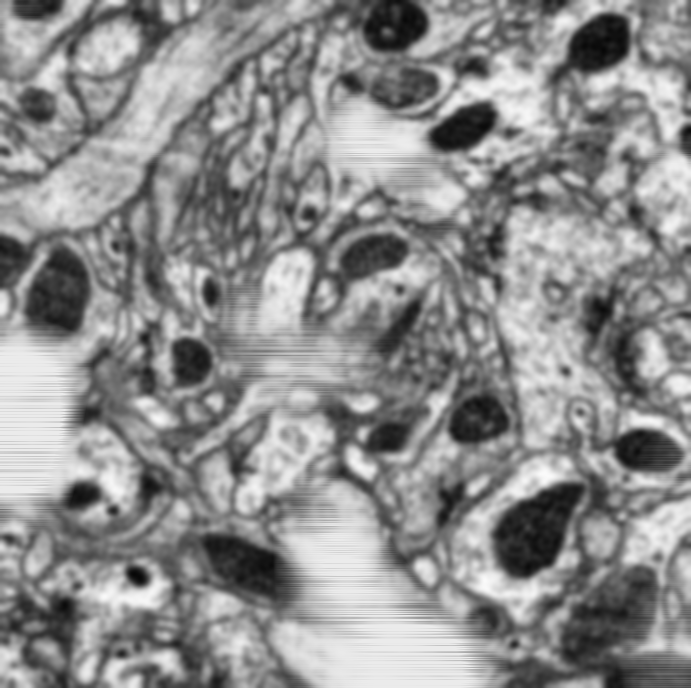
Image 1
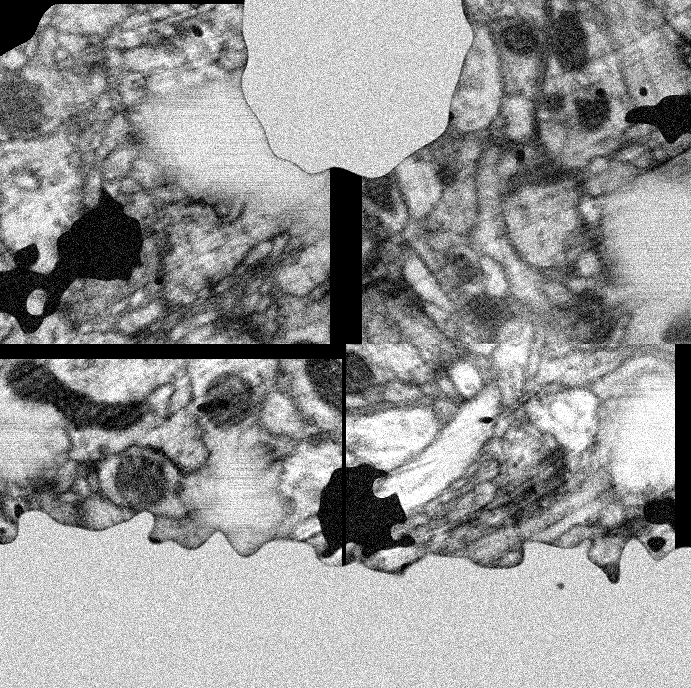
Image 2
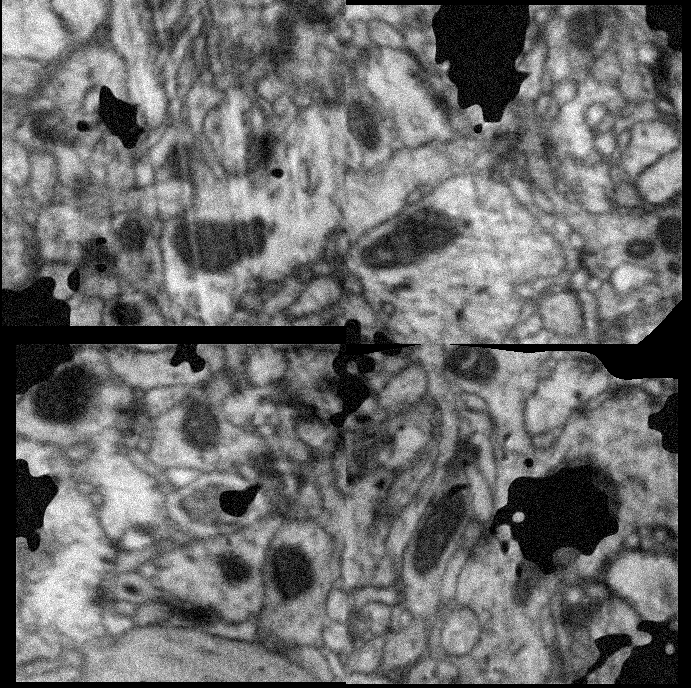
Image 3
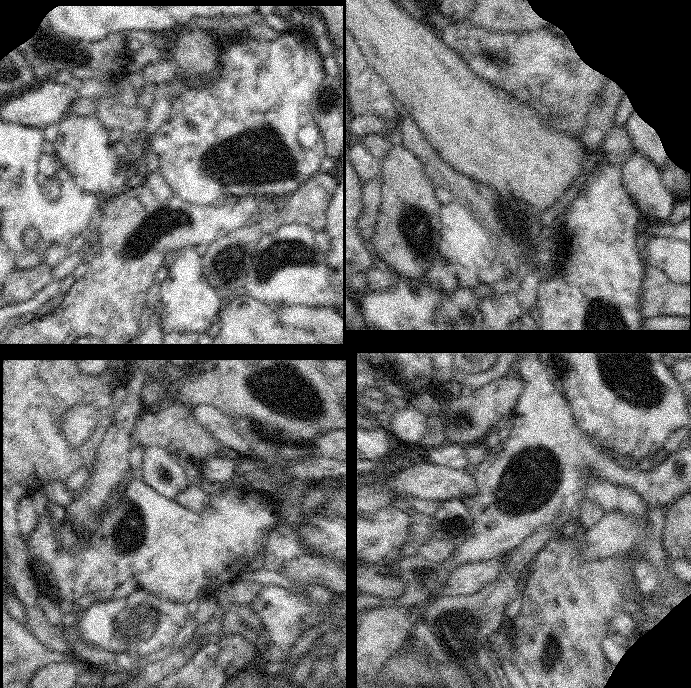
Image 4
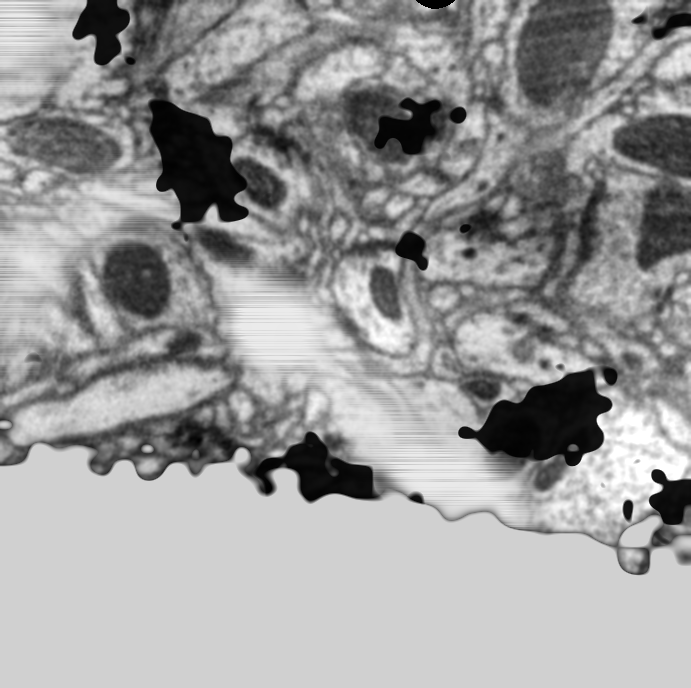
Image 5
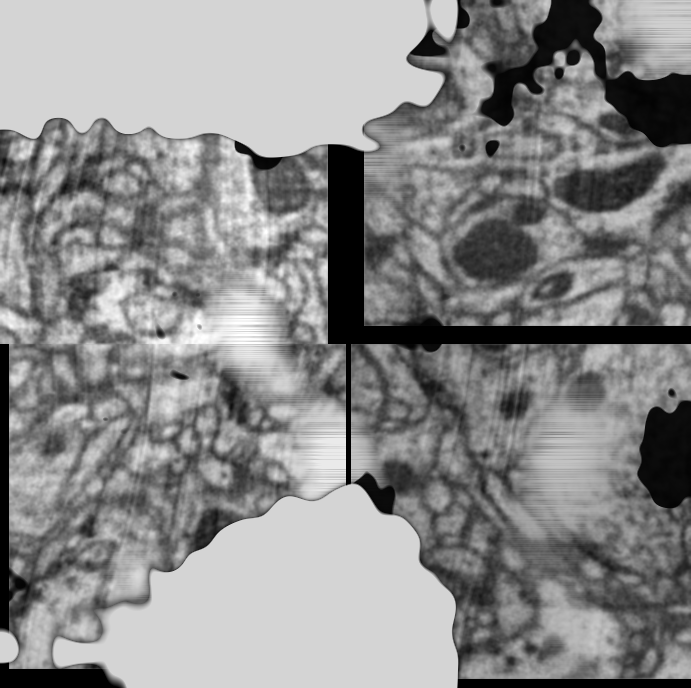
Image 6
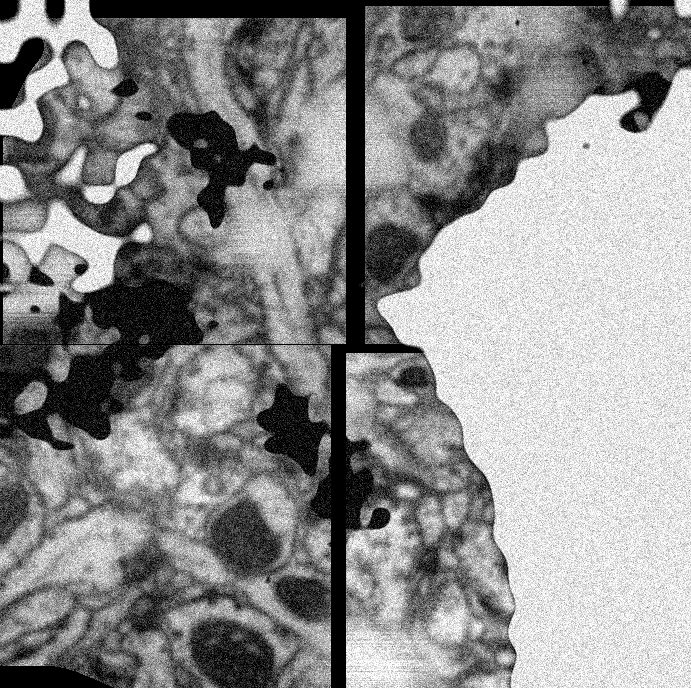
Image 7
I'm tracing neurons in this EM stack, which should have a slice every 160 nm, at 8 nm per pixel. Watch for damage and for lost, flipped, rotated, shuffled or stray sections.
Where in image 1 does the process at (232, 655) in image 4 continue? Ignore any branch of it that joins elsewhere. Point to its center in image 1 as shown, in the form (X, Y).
(297, 73)

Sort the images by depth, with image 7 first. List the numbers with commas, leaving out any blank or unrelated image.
7, 2, 1, 4, 3, 6, 5

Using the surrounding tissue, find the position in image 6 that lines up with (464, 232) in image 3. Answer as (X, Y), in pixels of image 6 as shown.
(616, 388)

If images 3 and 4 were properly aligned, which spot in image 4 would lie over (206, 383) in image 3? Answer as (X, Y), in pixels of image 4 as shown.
(427, 462)

